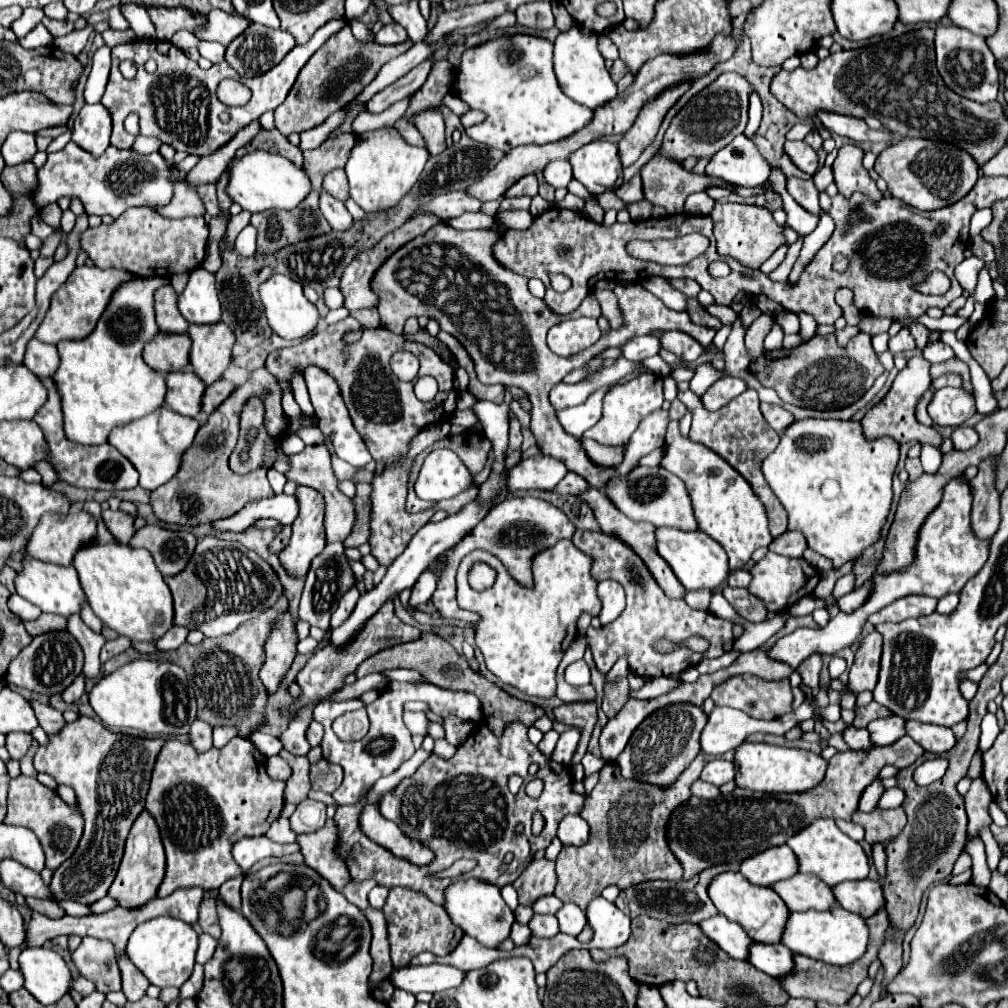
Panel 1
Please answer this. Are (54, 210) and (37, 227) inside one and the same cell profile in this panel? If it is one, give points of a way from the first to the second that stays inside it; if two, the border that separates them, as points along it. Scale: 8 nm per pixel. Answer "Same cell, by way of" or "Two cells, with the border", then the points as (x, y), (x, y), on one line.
Two cells, with the border (40, 215), (44, 222), (47, 222), (50, 226), (57, 228), (59, 231)

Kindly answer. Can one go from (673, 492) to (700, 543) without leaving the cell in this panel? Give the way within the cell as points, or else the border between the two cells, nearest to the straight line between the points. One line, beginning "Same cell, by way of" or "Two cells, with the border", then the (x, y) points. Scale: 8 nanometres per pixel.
Two cells, with the border (657, 529), (675, 528), (678, 530), (683, 530), (684, 532), (695, 532), (699, 529)

